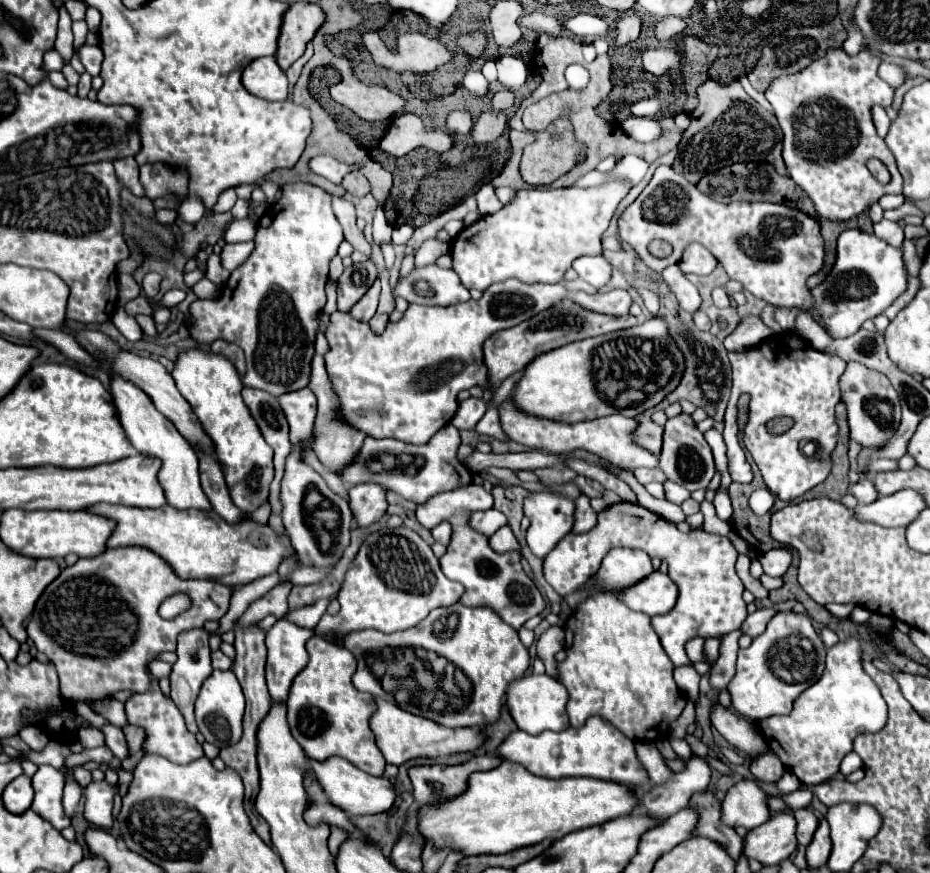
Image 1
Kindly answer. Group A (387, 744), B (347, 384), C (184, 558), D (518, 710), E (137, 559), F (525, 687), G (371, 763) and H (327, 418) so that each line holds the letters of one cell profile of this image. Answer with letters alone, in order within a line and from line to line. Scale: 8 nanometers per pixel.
A
B
C
D F
E
G
H

